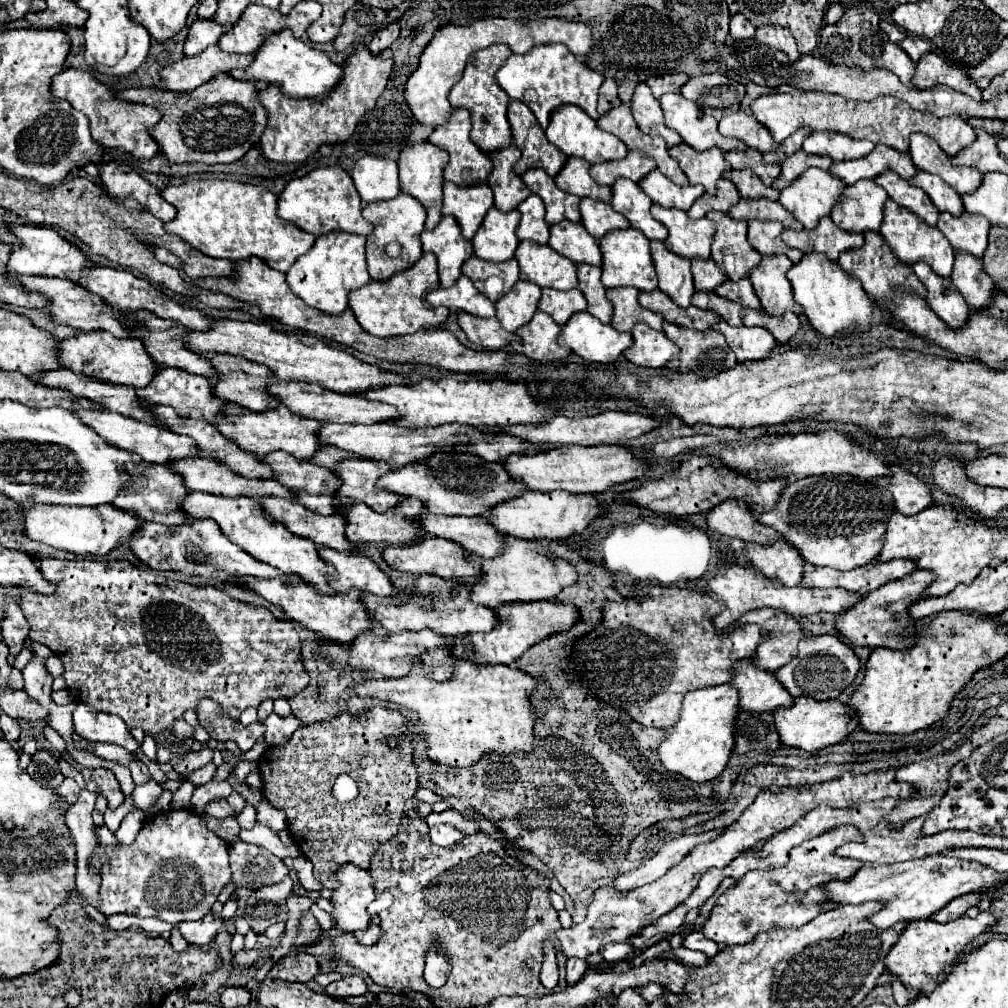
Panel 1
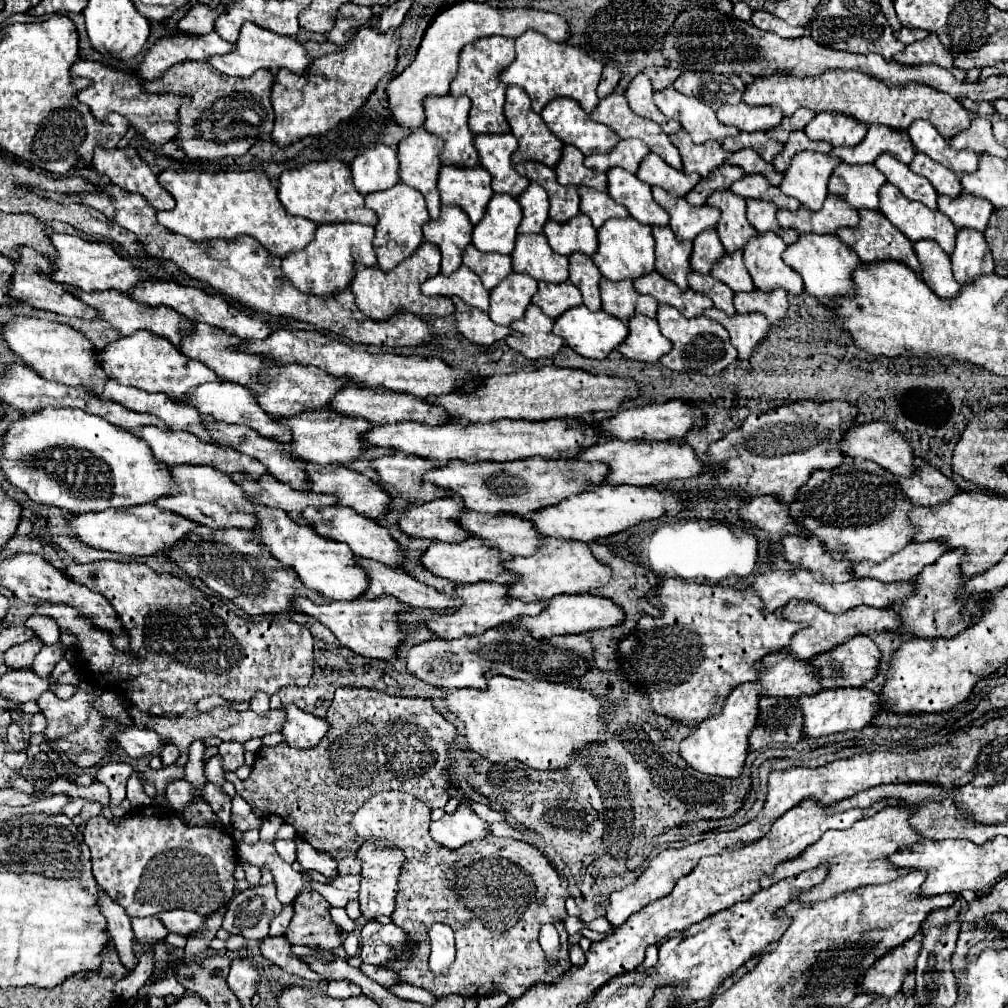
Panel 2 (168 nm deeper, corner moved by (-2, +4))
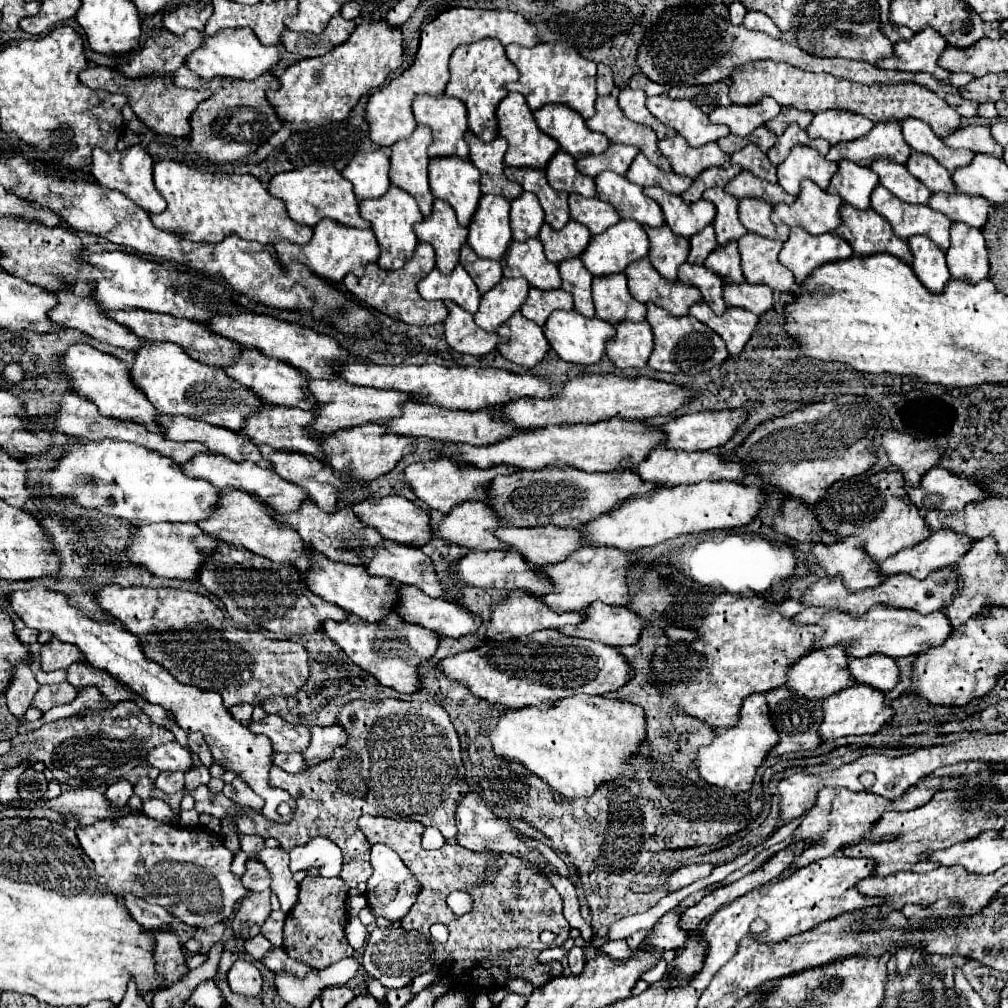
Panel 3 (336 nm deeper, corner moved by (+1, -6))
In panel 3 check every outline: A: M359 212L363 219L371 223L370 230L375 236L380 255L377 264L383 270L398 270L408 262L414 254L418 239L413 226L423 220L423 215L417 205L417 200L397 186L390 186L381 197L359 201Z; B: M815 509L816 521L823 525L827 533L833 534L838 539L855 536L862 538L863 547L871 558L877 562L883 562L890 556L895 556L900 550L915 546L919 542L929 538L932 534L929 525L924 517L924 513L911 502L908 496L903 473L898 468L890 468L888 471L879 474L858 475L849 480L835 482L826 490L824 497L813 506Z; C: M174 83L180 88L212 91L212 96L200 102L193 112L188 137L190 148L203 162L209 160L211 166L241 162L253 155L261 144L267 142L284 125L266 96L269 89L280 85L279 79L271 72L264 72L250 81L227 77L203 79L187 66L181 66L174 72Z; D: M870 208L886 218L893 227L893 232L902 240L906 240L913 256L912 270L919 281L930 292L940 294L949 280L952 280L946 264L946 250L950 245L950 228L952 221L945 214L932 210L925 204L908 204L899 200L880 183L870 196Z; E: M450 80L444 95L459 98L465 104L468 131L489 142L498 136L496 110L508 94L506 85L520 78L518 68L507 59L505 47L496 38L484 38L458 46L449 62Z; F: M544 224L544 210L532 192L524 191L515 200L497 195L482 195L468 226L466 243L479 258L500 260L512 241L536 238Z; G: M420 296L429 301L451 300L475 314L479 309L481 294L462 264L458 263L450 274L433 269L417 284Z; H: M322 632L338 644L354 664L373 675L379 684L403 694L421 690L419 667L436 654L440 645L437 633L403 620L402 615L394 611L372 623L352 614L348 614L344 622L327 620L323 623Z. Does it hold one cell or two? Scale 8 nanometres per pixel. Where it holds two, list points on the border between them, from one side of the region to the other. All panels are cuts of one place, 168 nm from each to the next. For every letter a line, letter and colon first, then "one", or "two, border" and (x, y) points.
A: one
B: one
C: one
D: two, border (906, 240), (916, 234), (927, 235), (945, 251)
E: one
F: two, border (510, 200), (509, 227), (512, 240)
G: one
H: one

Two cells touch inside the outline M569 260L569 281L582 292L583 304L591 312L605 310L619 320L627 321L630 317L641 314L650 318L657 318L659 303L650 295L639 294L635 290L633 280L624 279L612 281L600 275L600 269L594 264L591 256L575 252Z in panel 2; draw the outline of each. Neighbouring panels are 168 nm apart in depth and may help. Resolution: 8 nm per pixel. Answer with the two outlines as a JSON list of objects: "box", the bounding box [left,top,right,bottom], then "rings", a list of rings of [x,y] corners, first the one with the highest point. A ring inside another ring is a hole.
[{"box":[569,252,602,312],"rings":[[[575,252],[569,260],[569,281],[582,292],[583,304],[591,312],[602,310],[600,293],[600,269],[591,256]]]},{"box":[600,278,659,321],"rings":[[[602,278],[600,293],[602,310],[619,320],[627,321],[636,314],[657,318],[659,303],[650,295],[639,294],[633,280],[612,281]]]}]

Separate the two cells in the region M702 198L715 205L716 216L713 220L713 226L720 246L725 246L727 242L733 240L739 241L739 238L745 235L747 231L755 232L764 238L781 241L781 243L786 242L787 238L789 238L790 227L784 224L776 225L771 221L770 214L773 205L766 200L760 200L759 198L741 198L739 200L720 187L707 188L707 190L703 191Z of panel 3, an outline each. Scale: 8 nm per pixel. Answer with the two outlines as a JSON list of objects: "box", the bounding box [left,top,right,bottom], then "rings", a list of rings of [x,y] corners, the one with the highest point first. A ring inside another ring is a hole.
[{"box":[702,187,748,246],"rings":[[[720,187],[707,188],[703,191],[702,198],[715,205],[716,216],[713,226],[718,245],[725,246],[727,242],[739,241],[739,238],[746,234],[748,230],[739,221],[738,198]]]},{"box":[738,198,790,243],"rings":[[[741,198],[738,202],[739,221],[745,229],[784,243],[789,238],[790,227],[774,224],[770,219],[772,210],[770,202],[759,198]]]}]

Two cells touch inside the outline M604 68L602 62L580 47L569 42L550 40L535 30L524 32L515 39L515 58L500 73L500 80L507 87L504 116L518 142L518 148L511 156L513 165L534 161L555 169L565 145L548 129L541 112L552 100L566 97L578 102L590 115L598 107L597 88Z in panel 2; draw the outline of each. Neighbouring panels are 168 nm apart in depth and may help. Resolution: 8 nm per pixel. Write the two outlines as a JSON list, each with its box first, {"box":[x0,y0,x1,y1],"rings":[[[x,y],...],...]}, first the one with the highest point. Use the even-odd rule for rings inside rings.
[{"box":[500,30,605,114],"rings":[[[530,30],[515,39],[515,58],[500,73],[506,87],[518,86],[529,96],[532,111],[541,114],[546,104],[566,97],[578,102],[582,109],[591,114],[598,107],[597,88],[605,65],[595,60],[580,47],[567,42],[550,40],[545,34]]]},{"box":[504,86,564,169],"rings":[[[510,86],[506,89],[506,101],[504,116],[508,122],[511,133],[518,142],[518,148],[511,156],[512,164],[525,163],[527,161],[539,162],[555,169],[561,160],[564,143],[548,129],[541,114],[532,111],[531,101],[526,92],[518,86]]]}]

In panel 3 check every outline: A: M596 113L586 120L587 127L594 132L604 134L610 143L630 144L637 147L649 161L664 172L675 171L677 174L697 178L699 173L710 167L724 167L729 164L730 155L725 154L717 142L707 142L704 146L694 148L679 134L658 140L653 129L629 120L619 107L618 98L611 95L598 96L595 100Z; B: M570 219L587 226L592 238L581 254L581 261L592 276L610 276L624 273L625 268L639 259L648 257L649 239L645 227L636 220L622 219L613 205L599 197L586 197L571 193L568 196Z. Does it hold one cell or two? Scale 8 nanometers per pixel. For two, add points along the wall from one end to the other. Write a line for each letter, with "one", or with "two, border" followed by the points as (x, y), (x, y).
A: two, border (658, 140), (658, 149), (668, 160), (672, 170)
B: two, border (622, 219), (619, 219), (598, 234), (592, 235)

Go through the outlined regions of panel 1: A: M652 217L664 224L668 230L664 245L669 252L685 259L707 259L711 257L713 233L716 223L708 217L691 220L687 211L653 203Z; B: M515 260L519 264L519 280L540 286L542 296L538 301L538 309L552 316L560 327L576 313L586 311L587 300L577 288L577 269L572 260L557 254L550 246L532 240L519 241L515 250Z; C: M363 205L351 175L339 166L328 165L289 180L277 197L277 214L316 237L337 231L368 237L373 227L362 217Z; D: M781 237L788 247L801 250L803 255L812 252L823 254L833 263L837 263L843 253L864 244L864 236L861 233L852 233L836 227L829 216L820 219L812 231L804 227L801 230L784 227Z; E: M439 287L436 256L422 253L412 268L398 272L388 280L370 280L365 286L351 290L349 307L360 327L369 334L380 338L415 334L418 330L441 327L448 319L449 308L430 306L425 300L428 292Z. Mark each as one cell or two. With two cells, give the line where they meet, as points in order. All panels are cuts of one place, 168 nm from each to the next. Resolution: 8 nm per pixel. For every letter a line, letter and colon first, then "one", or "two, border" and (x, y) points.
A: one
B: two, border (576, 288), (558, 290), (544, 286), (541, 289)
C: one
D: one
E: one

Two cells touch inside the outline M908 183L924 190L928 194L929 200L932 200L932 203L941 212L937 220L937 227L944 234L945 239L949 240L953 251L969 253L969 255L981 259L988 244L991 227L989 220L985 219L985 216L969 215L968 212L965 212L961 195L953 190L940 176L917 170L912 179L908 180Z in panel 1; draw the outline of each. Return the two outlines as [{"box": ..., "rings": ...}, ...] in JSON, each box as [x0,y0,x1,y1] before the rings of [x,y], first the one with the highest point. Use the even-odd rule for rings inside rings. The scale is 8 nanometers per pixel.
[{"box":[908,170,965,216],"rings":[[[917,170],[908,183],[924,190],[941,213],[948,212],[951,216],[960,216],[961,212],[965,211],[961,195],[940,176]]]},{"box":[937,212,991,259],"rings":[[[942,212],[937,220],[937,227],[945,239],[949,240],[953,251],[969,253],[981,259],[988,244],[991,224],[985,216],[969,215],[961,212],[960,216],[951,216]]]}]

